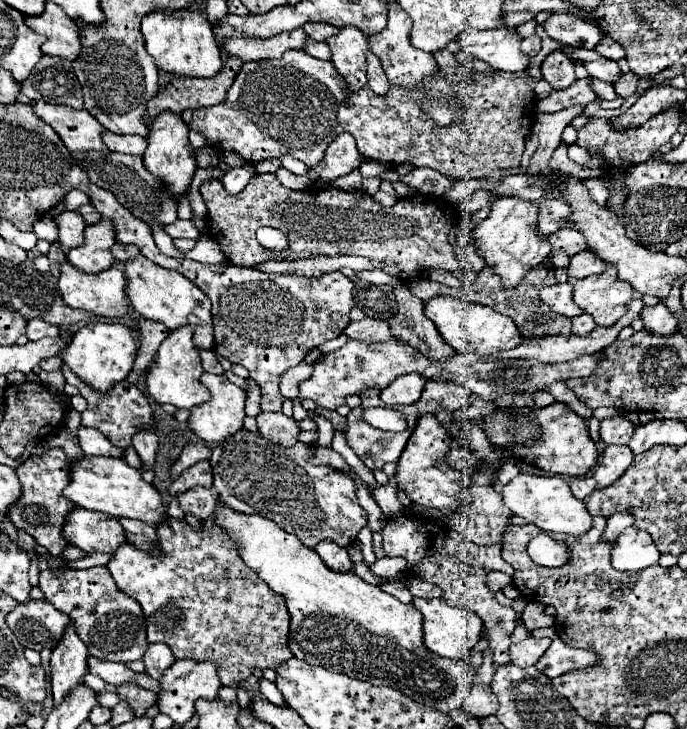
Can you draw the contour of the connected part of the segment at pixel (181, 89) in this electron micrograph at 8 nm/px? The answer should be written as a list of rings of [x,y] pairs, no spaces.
[[[229,56],[227,58],[227,62],[225,62],[225,66],[223,66],[223,70],[217,74],[217,76],[213,76],[213,78],[173,78],[171,82],[167,82],[167,84],[163,84],[159,90],[157,90],[157,94],[149,100],[149,104],[147,104],[147,112],[145,112],[145,116],[143,116],[143,122],[145,122],[145,126],[147,128],[151,128],[151,122],[161,114],[161,112],[165,112],[165,110],[171,110],[171,112],[175,112],[175,114],[181,114],[183,110],[195,110],[195,108],[201,108],[201,106],[215,106],[215,104],[219,104],[219,102],[223,102],[223,98],[225,98],[225,90],[233,84],[233,78],[237,76],[237,70],[243,66],[243,62],[239,60],[239,58],[233,58],[233,56]]]

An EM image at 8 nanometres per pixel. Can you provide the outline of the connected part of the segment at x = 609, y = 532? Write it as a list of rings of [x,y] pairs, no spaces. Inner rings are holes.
[[[617,512],[617,514],[609,516],[609,518],[607,518],[607,528],[605,528],[603,540],[605,540],[605,542],[613,542],[613,540],[621,534],[621,530],[625,530],[627,526],[631,526],[633,522],[635,522],[635,520],[633,520],[633,516],[631,516],[629,512]]]

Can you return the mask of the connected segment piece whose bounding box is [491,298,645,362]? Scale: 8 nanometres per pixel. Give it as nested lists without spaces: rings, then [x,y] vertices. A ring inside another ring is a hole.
[[[631,298],[631,302],[629,302],[629,308],[627,308],[627,314],[625,316],[621,316],[619,318],[619,322],[617,324],[613,324],[613,328],[599,328],[599,326],[595,326],[593,328],[593,332],[591,334],[587,334],[587,336],[575,336],[575,334],[571,334],[571,336],[547,336],[547,338],[529,338],[529,340],[523,340],[523,344],[521,346],[517,346],[517,348],[513,348],[513,350],[507,350],[507,352],[501,352],[501,354],[495,354],[495,356],[491,356],[491,358],[533,358],[533,360],[539,360],[539,362],[567,362],[569,358],[573,360],[573,358],[579,358],[579,356],[585,356],[585,354],[593,354],[593,352],[597,352],[597,350],[601,350],[601,346],[605,348],[605,346],[609,346],[611,342],[615,342],[617,340],[617,334],[625,328],[625,326],[631,326],[633,324],[633,320],[637,320],[639,318],[639,314],[641,314],[641,310],[643,310],[643,300],[641,298]]]

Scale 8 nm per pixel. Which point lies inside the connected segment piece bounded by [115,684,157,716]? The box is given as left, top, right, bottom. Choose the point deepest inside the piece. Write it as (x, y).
(139, 700)

